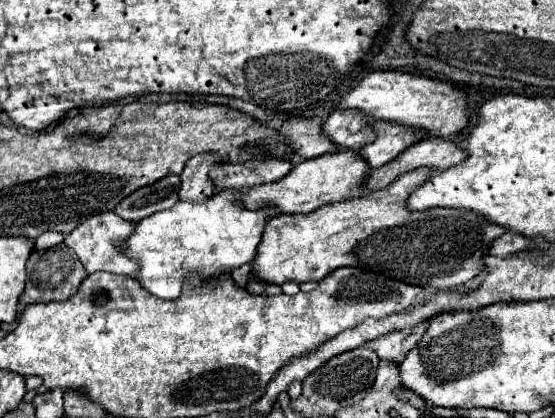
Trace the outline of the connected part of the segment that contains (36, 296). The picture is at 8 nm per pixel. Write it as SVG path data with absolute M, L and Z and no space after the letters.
M57 245L45 251L37 249L31 253L31 259L27 263L27 287L25 287L25 293L21 295L21 303L31 305L31 303L43 303L43 301L45 303L65 301L77 293L77 287L85 277L87 277L85 267L67 245Z

